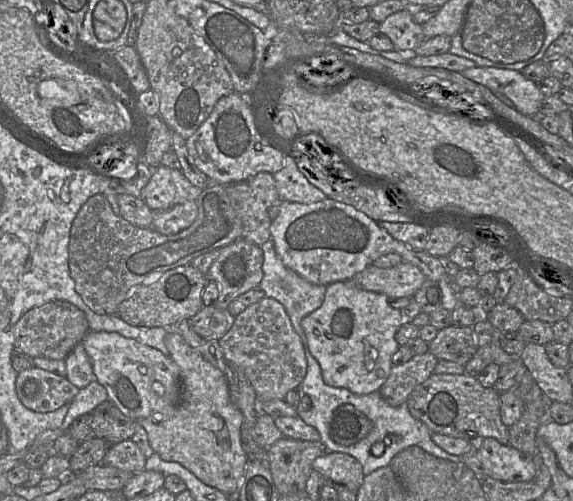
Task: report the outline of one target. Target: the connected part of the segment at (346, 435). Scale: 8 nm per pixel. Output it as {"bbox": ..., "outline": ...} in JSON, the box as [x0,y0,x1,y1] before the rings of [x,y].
{"bbox":[317,404,373,452],"outline":[[[350,404],[340,406],[330,417],[327,427],[317,424],[320,442],[329,451],[343,452],[342,446],[352,446],[373,429],[373,422]]]}

